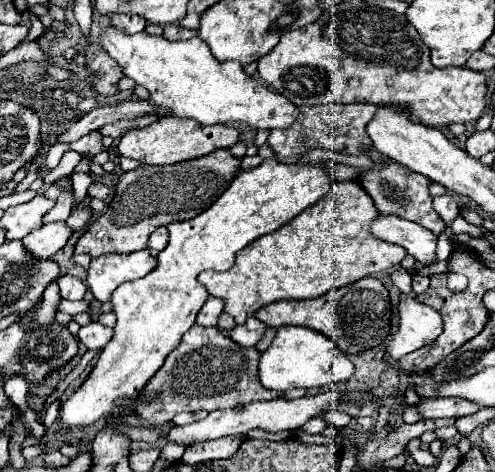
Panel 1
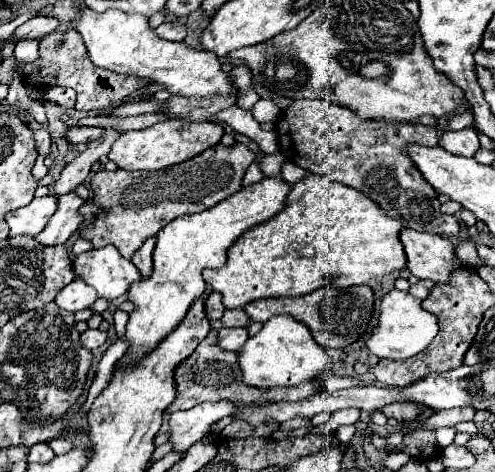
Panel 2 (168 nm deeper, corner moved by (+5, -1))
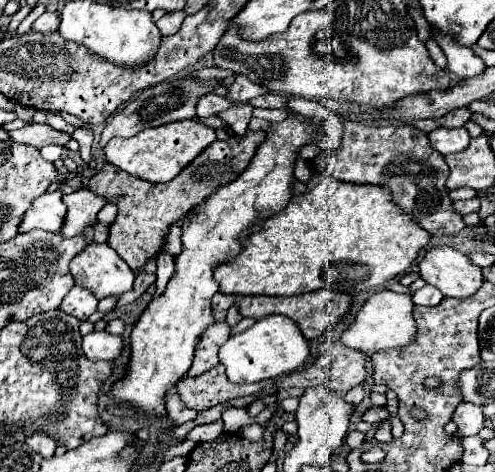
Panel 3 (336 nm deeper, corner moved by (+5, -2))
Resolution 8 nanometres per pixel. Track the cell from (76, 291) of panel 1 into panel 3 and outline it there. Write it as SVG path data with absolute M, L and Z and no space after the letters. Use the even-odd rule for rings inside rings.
M75 285L63 299L61 309L69 315L75 315L77 319L85 321L89 315L93 315L97 311L97 297L93 293L89 293L89 289Z

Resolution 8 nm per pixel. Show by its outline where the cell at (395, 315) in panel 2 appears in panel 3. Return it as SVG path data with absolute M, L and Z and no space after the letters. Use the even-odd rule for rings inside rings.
M389 289L379 291L367 299L361 307L355 323L341 335L341 341L365 355L373 355L387 349L401 349L417 339L417 323L413 319L413 297L405 293L393 293Z

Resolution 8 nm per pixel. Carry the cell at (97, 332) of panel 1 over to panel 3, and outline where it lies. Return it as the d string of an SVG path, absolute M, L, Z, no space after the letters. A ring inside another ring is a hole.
M93 331L83 337L83 353L89 359L103 359L103 361L113 361L119 357L123 347L123 337L121 335L109 335L105 331Z

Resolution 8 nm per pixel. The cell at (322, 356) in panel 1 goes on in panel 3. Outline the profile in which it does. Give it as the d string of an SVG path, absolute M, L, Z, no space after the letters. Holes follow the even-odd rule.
M271 315L257 321L243 333L233 335L219 351L219 361L227 369L227 377L233 383L257 383L271 377L283 377L299 369L309 359L309 343L301 329L283 315Z

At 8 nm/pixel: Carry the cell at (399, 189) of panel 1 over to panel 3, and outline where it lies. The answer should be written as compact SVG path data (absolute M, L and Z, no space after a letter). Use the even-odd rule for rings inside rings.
M345 119L341 147L325 151L323 159L325 171L339 181L387 187L393 203L431 235L453 235L465 227L463 217L451 209L451 199L447 197L445 181L449 177L449 167L445 157L431 147L427 133L413 125L373 127Z

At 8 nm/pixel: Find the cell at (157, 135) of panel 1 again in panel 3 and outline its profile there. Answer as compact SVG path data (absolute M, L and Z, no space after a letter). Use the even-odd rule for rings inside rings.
M185 119L161 127L143 129L141 133L129 139L111 139L103 149L103 153L105 159L115 167L119 167L121 171L127 171L151 183L159 183L159 181L171 181L187 163L191 163L213 141L215 141L215 129L203 125L197 119Z

